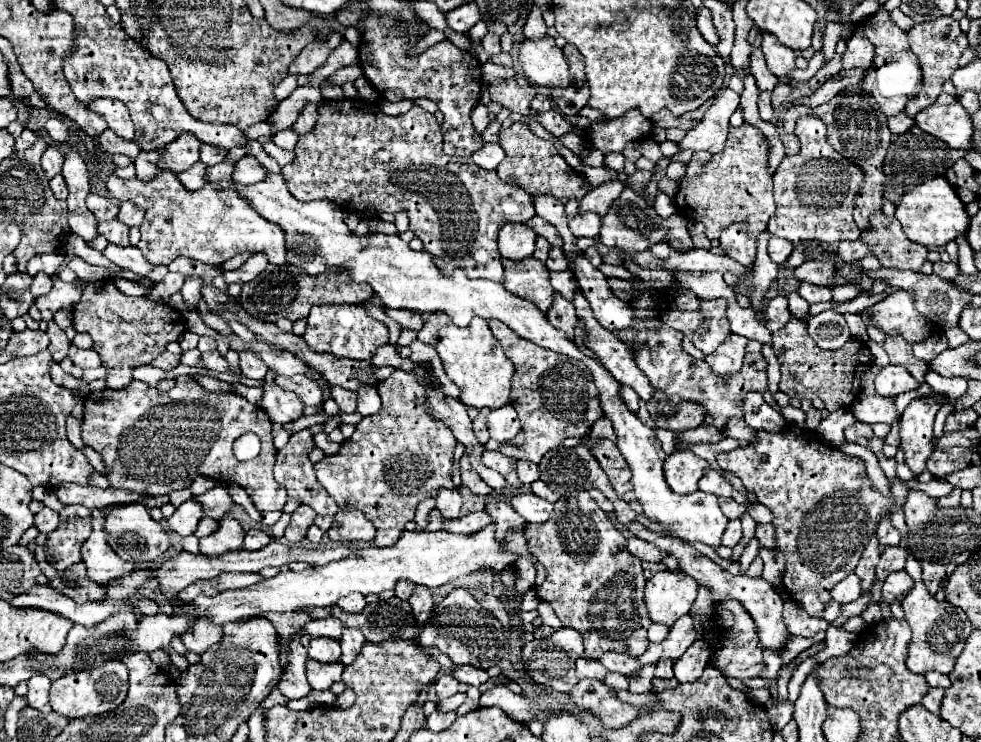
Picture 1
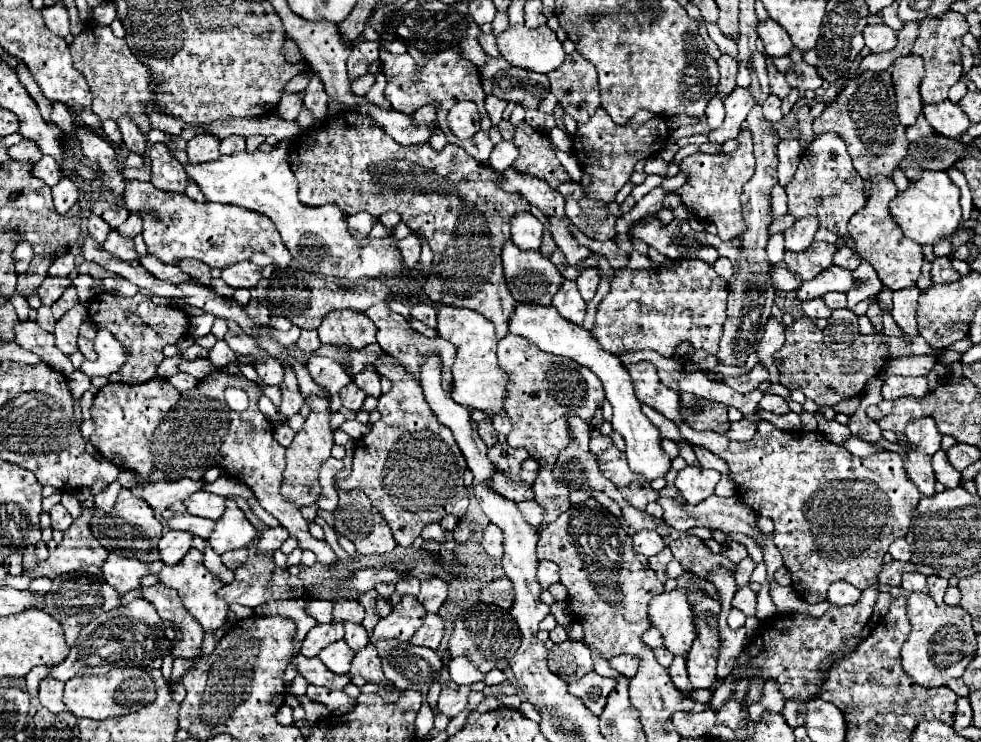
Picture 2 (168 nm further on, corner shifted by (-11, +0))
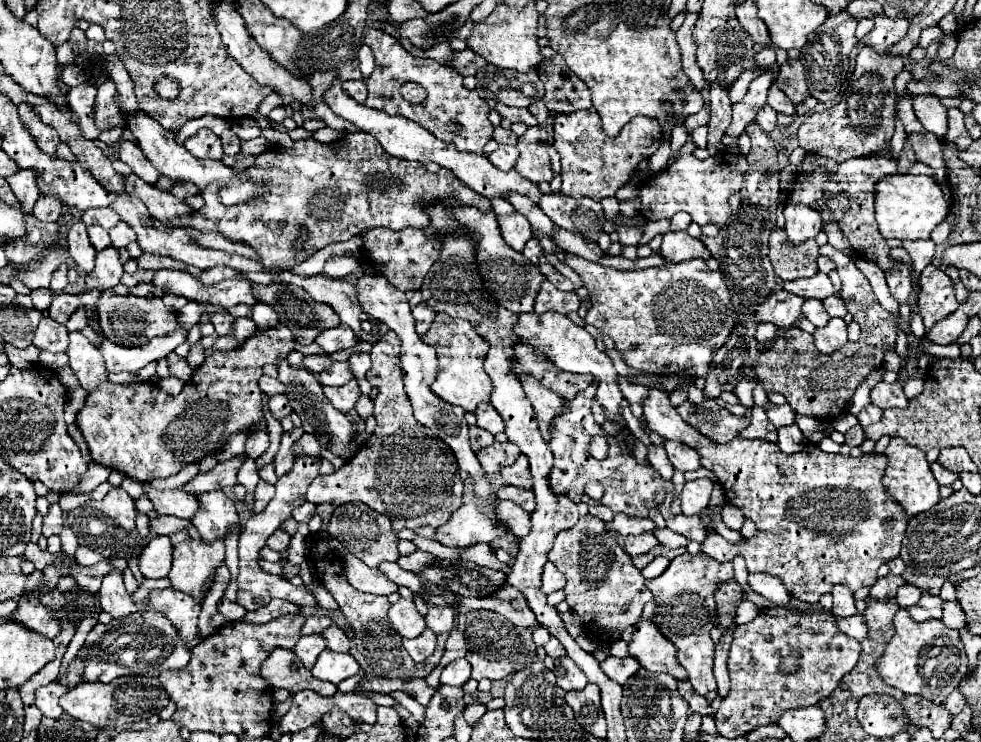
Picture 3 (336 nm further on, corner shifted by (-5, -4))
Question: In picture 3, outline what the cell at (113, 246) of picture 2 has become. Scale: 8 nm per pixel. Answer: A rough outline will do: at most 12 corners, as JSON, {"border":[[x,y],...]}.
{"border":[[115,248],[97,252],[85,292],[115,288],[123,264]]}

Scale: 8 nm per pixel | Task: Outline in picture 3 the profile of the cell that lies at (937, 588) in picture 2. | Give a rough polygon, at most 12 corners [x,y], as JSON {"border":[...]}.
{"border":[[923,594],[909,606],[911,620],[925,622],[943,618],[939,596]]}

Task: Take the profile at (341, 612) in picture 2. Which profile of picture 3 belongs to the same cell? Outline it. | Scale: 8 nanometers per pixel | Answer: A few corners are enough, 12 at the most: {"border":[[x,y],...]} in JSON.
{"border":[[311,616],[305,620],[301,634],[321,634],[329,628],[331,618]]}

